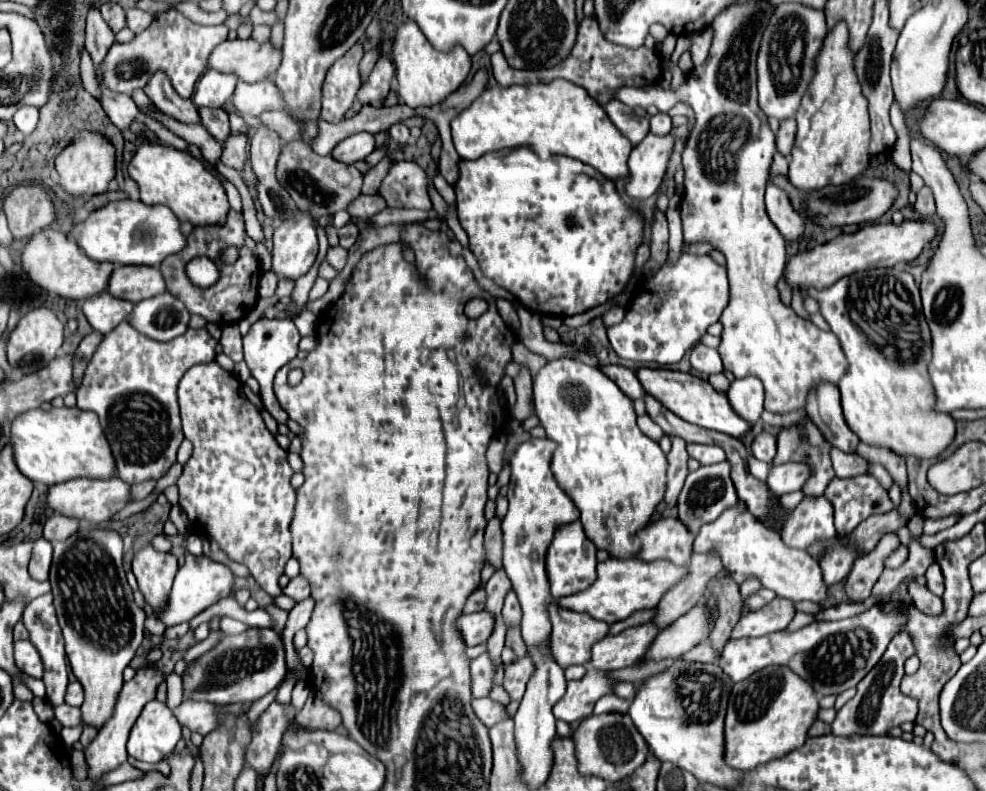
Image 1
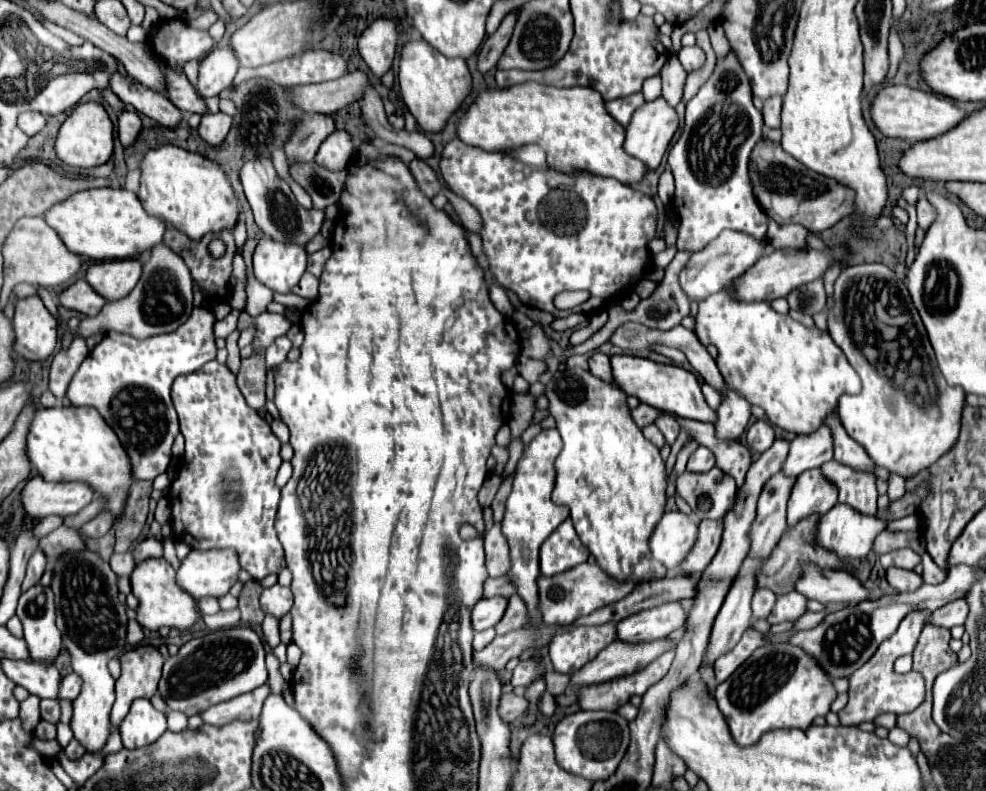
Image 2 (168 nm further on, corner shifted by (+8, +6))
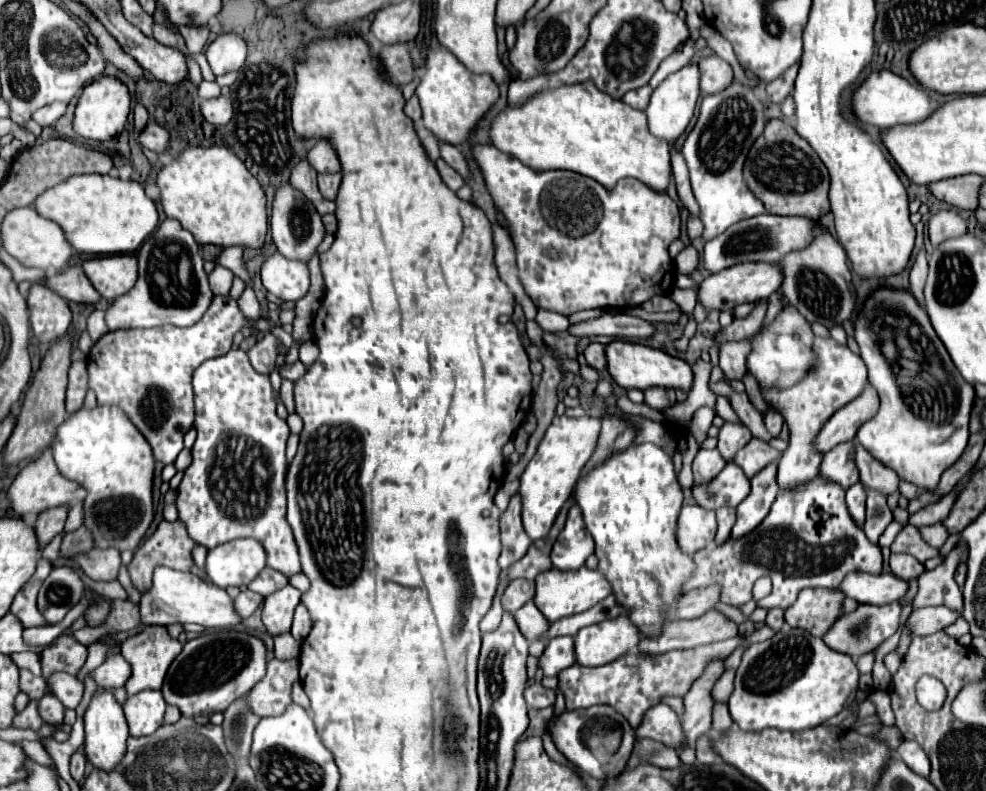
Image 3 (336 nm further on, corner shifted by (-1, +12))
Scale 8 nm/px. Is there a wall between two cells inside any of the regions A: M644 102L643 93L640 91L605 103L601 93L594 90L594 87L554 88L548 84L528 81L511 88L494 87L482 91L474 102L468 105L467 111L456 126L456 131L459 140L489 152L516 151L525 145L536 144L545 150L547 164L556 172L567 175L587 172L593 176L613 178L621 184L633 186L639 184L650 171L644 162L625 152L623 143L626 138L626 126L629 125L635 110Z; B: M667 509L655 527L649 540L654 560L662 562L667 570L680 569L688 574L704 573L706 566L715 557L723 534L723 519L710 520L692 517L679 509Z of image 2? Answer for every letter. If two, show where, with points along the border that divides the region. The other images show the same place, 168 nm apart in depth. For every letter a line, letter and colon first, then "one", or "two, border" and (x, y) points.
A: two, border (606, 103), (605, 108), (625, 127)
B: two, border (698, 520), (696, 541), (677, 566), (678, 568)

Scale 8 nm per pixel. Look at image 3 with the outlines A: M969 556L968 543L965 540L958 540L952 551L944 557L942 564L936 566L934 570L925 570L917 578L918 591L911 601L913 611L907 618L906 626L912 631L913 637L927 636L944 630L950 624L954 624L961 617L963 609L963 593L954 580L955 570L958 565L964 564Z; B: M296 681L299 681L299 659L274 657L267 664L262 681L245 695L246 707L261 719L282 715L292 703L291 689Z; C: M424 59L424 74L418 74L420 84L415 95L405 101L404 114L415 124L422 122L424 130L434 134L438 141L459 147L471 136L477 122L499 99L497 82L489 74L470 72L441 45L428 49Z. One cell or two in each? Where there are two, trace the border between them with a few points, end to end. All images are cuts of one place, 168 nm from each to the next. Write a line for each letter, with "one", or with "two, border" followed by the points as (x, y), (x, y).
A: two, border (913, 610), (919, 606), (946, 605), (959, 612)
B: one
C: two, border (415, 95), (420, 107), (422, 121)

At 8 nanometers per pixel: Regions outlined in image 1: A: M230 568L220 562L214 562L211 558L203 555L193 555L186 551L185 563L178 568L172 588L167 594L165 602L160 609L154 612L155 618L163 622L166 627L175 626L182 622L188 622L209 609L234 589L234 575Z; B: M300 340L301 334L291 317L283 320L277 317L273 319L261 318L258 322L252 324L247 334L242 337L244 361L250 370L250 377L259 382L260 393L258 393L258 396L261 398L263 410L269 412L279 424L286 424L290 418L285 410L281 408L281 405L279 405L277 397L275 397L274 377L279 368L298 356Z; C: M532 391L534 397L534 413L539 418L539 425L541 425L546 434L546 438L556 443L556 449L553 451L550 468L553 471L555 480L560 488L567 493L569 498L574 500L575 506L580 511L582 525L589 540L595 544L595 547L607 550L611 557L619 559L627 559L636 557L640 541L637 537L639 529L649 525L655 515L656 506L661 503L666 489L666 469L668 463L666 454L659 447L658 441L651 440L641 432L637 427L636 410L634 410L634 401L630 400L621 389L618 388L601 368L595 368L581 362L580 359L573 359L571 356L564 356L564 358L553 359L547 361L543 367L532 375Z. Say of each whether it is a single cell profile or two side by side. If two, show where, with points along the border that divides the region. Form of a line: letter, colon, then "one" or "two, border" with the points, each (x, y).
A: one
B: one
C: one

